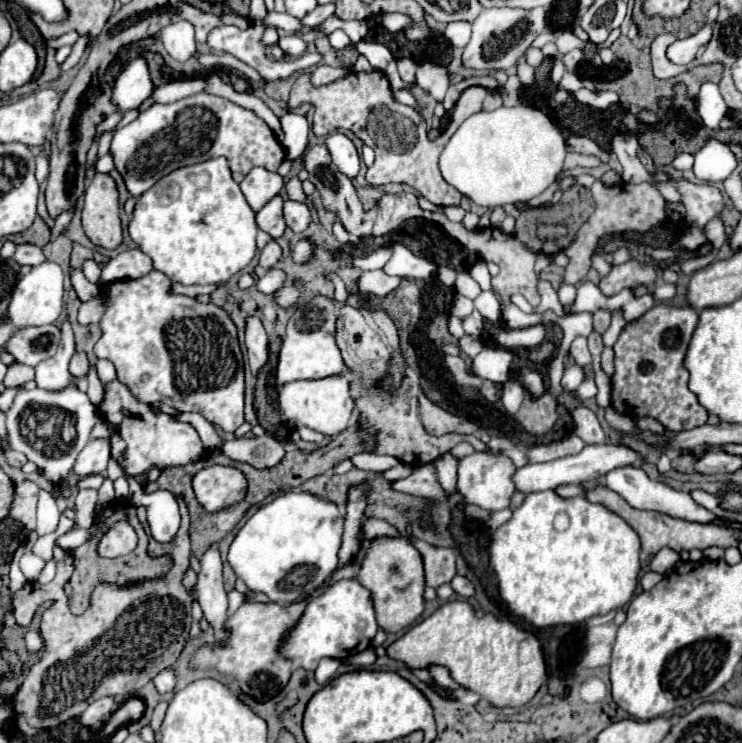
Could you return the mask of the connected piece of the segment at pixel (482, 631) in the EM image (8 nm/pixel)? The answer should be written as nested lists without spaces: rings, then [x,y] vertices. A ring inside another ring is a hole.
[[[448,602],[448,604],[440,606],[432,616],[428,616],[420,624],[412,626],[402,638],[392,642],[386,648],[386,654],[392,660],[402,662],[408,670],[420,670],[420,668],[428,670],[430,664],[448,668],[454,682],[480,694],[494,708],[508,708],[508,706],[516,708],[516,706],[528,704],[532,700],[532,696],[538,692],[538,688],[548,680],[544,656],[542,656],[540,642],[536,636],[520,630],[510,620],[496,620],[496,616],[492,616],[492,614],[476,616],[474,608],[468,602]]]

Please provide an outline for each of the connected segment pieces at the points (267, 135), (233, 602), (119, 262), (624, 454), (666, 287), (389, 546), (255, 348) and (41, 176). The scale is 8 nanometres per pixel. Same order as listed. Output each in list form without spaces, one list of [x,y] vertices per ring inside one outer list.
[[[208,92],[172,104],[152,104],[148,110],[140,112],[134,122],[114,134],[110,152],[114,154],[116,168],[124,176],[126,188],[134,198],[142,196],[162,176],[210,158],[224,156],[236,182],[240,182],[254,166],[276,172],[286,158],[282,144],[262,118],[252,110]]]
[[[234,590],[234,592],[230,592],[228,594],[228,616],[232,616],[242,604],[244,604],[244,594],[240,594],[238,590]]]
[[[124,250],[116,258],[108,260],[102,268],[100,282],[114,282],[114,280],[128,280],[128,278],[142,278],[152,270],[152,260],[140,250]]]
[[[604,444],[604,446],[586,446],[580,454],[576,456],[564,456],[552,462],[544,462],[544,464],[526,464],[522,468],[516,468],[512,482],[516,486],[518,492],[524,494],[534,494],[534,492],[544,492],[544,490],[556,490],[558,486],[564,484],[582,484],[588,480],[596,480],[604,474],[608,474],[608,470],[614,470],[616,466],[628,466],[634,464],[640,456],[626,448],[626,446],[612,446],[612,444]]]
[[[658,284],[654,290],[652,290],[652,296],[656,298],[656,300],[670,300],[672,296],[676,294],[676,286],[674,284]]]
[[[360,528],[360,548],[366,552],[364,560],[360,562],[360,570],[358,570],[358,582],[370,590],[370,598],[372,598],[372,606],[376,612],[376,622],[382,630],[386,632],[400,632],[404,628],[408,628],[424,610],[424,568],[422,568],[422,556],[420,552],[406,542],[406,538],[402,534],[398,536],[378,536],[372,540],[366,540],[362,528]]]
[[[248,318],[246,322],[246,348],[250,358],[250,368],[254,378],[260,374],[260,370],[268,362],[268,334],[258,318]]]
[[[42,151],[36,159],[35,176],[37,181],[41,184],[46,180],[49,174],[49,160],[45,157],[45,152]]]

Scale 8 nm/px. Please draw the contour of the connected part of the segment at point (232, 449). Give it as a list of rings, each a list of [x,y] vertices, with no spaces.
[[[268,434],[260,438],[234,438],[222,444],[222,452],[230,460],[246,462],[254,468],[270,468],[284,458],[284,446]]]

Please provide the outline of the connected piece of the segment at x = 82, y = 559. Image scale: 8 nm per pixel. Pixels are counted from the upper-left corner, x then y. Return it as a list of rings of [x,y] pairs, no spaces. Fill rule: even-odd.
[[[138,530],[138,534],[140,534],[138,546],[130,554],[120,556],[120,558],[102,558],[94,550],[98,538],[92,538],[88,544],[72,552],[76,558],[76,570],[74,570],[74,576],[70,578],[70,586],[72,586],[70,610],[74,614],[82,614],[88,608],[88,594],[92,592],[92,586],[96,586],[96,582],[132,582],[132,578],[152,578],[152,574],[160,574],[160,570],[164,570],[164,562],[152,562],[152,558],[148,558],[146,554],[148,536],[144,534],[144,530]]]

